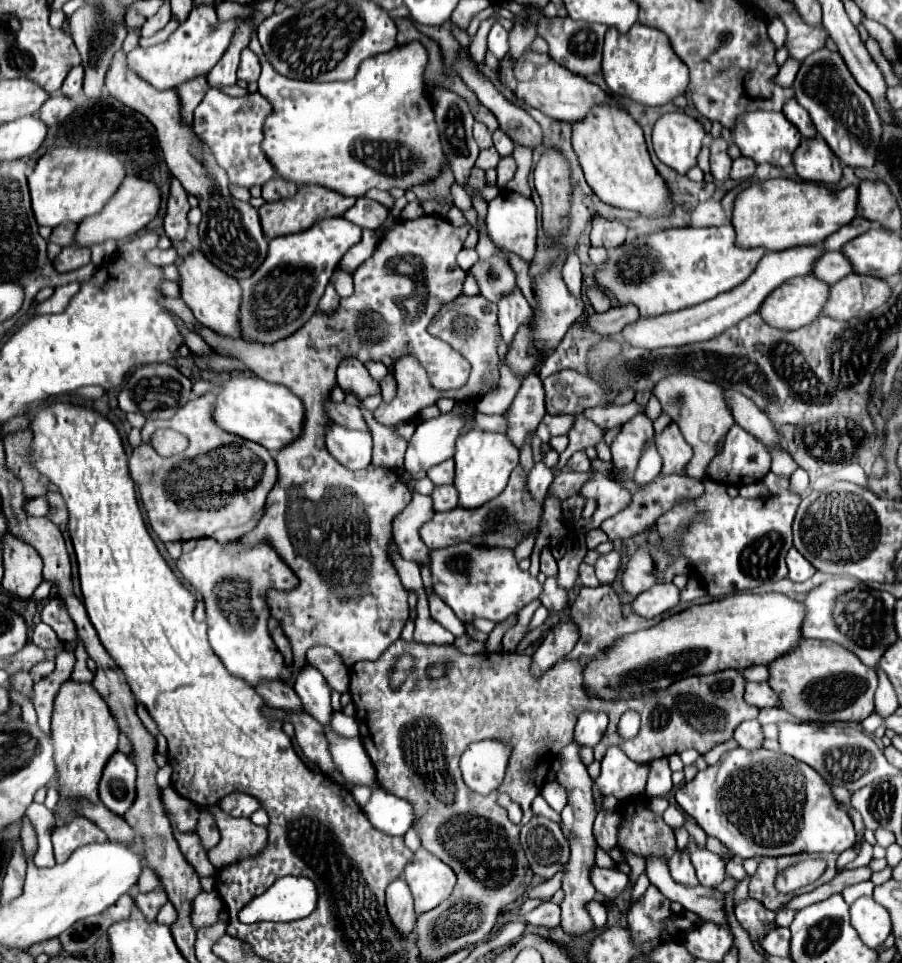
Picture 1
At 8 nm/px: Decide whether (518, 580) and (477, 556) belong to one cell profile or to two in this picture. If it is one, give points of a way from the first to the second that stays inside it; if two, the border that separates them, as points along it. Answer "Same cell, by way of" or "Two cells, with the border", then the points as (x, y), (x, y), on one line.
Same cell, by way of (514, 578), (505, 564)

